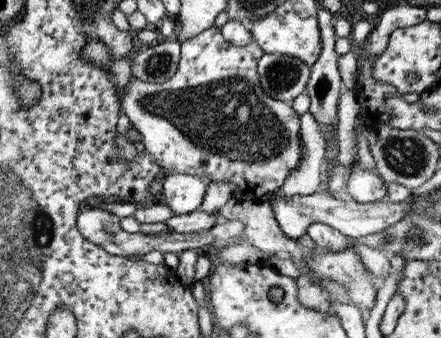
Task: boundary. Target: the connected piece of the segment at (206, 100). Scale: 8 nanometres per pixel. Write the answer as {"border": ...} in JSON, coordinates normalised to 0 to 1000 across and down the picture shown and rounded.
{"border":[[[474,80],[456,92],[451,104],[429,109],[408,130],[408,172],[404,175],[401,204],[395,219],[370,246],[338,246],[295,225],[290,234],[290,263],[263,269],[263,284],[272,302],[272,328],[290,346],[297,370],[313,388],[317,417],[324,423],[329,447],[336,447],[347,476],[356,476],[356,494],[365,494],[374,518],[426,515],[433,521],[465,521],[474,536],[519,536],[528,541],[533,559],[526,565],[524,586],[542,595],[587,595],[610,586],[628,559],[637,553],[646,527],[660,518],[664,500],[678,494],[680,473],[680,376],[678,340],[660,322],[653,302],[628,299],[617,284],[601,281],[594,263],[585,260],[585,216],[580,213],[583,178],[592,169],[594,145],[574,121],[560,133],[537,139],[506,118],[497,80]]]}

